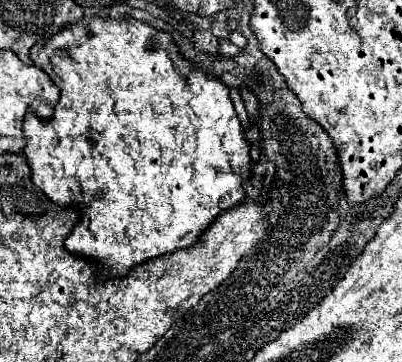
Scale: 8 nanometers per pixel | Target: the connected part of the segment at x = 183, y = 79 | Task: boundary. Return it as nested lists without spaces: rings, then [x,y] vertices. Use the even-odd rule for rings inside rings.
[[[82,19],[76,25],[70,25],[66,29],[60,29],[52,39],[36,45],[32,49],[32,61],[36,67],[40,67],[60,89],[60,101],[54,107],[54,115],[50,121],[42,121],[34,117],[32,113],[26,115],[24,121],[24,135],[26,135],[26,147],[24,157],[30,165],[30,179],[32,183],[58,207],[78,207],[80,217],[74,225],[72,233],[64,241],[66,251],[80,255],[84,259],[94,261],[100,267],[100,273],[104,279],[122,277],[128,273],[128,269],[156,259],[160,255],[174,253],[178,249],[188,249],[196,241],[200,241],[200,235],[210,227],[210,223],[224,211],[240,205],[246,199],[246,191],[242,183],[250,177],[250,145],[244,139],[244,129],[236,117],[234,105],[230,101],[228,87],[218,81],[212,75],[206,75],[196,65],[188,63],[182,55],[178,55],[176,45],[172,41],[172,35],[152,29],[150,25],[136,21],[136,19]]]

